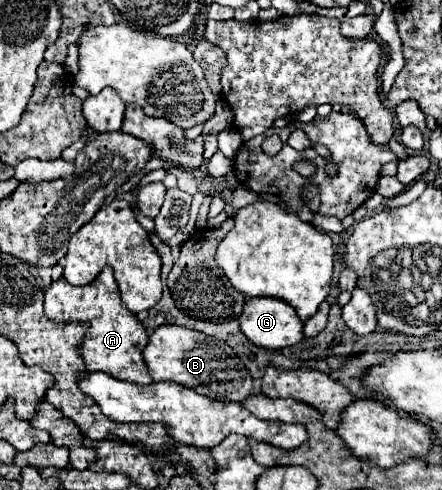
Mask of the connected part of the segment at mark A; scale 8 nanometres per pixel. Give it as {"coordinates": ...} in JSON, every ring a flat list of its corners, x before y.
{"coordinates":[[104,268,96,276,96,280,86,286,72,286,64,278,54,280,44,290,44,312,56,322,82,320,90,324,88,334,78,348,88,372,106,372,118,380,128,380,134,384,152,382,152,378,148,376,148,368,142,360,142,350,148,342,146,328,132,312,128,312,128,308,124,308,112,268]]}

